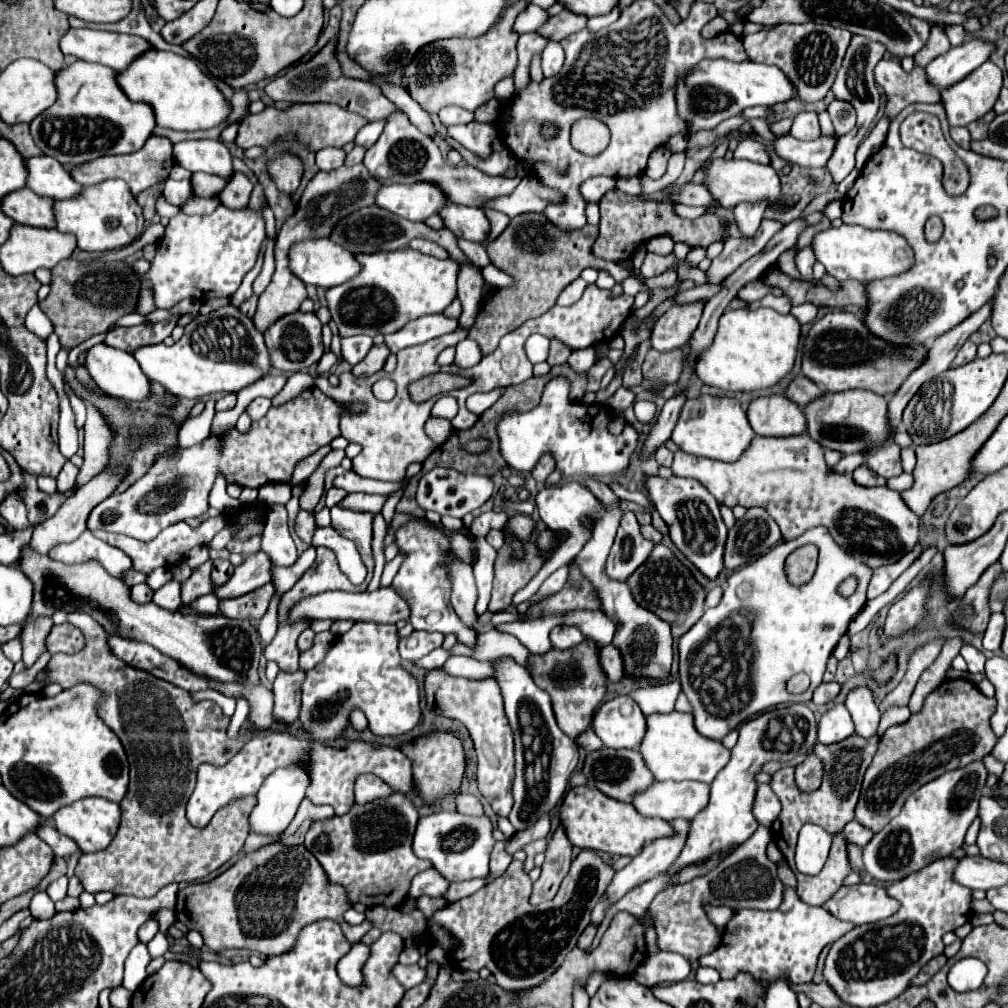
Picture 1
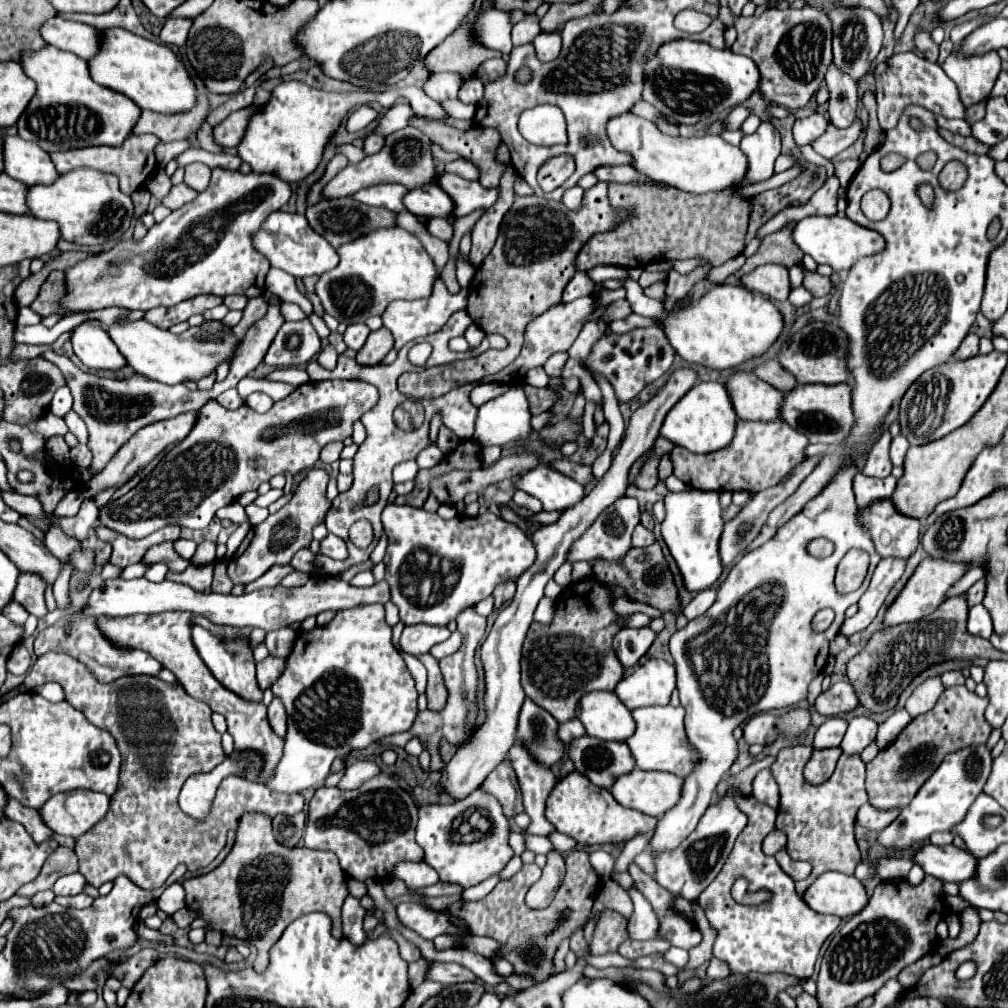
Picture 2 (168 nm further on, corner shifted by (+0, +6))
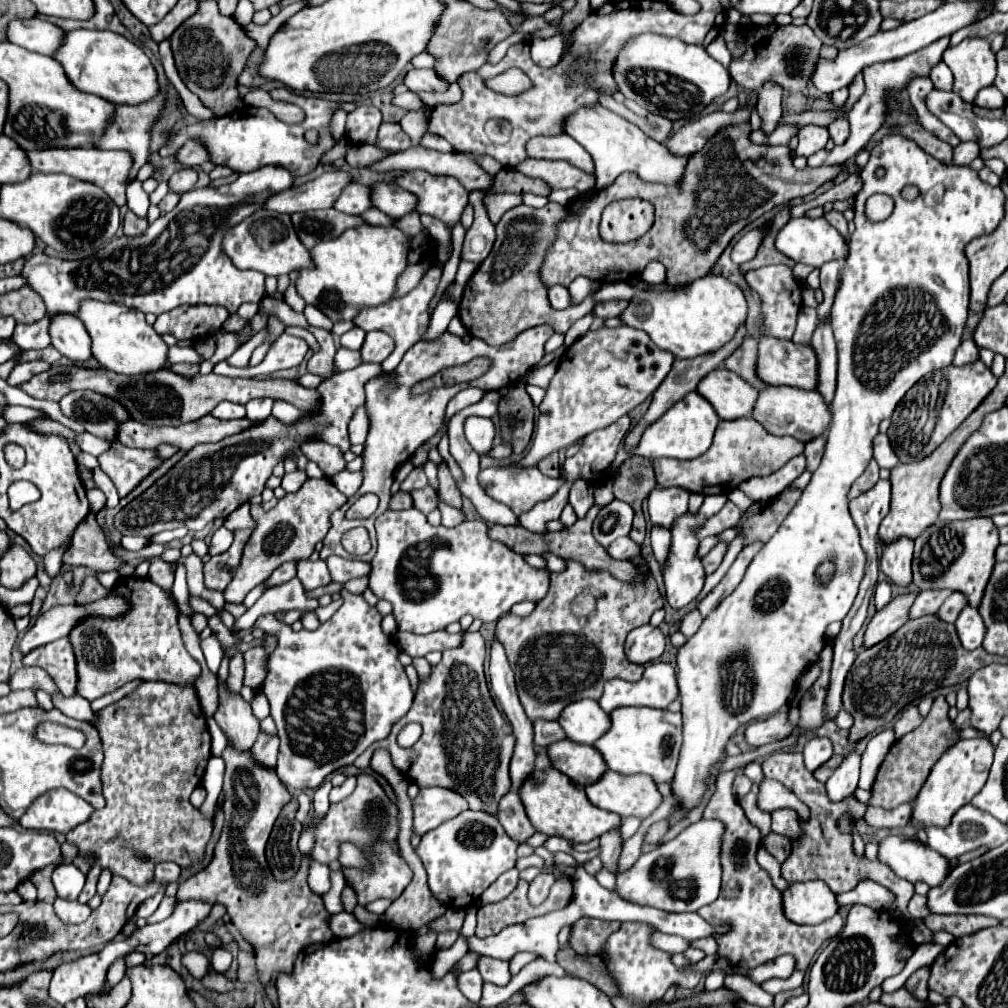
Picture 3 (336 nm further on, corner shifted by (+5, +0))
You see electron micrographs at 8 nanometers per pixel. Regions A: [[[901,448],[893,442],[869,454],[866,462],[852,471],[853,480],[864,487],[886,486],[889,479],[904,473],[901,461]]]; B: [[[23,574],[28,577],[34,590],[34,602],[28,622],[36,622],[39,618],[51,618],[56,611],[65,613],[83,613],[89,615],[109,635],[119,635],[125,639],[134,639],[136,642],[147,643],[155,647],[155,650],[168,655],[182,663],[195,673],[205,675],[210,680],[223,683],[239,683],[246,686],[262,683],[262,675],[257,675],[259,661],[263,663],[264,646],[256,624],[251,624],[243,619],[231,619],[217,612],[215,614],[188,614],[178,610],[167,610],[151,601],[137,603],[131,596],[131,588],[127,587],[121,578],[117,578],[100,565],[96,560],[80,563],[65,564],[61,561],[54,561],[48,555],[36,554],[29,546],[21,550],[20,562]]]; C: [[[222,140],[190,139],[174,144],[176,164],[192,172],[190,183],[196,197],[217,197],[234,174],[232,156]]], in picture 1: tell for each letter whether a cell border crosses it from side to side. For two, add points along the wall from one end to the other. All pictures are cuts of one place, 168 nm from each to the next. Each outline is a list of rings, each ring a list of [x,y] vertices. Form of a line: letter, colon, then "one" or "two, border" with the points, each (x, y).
A: two, border (866, 462), (872, 470), (887, 480)
B: one
C: two, border (192, 172), (204, 171), (226, 175), (229, 178)

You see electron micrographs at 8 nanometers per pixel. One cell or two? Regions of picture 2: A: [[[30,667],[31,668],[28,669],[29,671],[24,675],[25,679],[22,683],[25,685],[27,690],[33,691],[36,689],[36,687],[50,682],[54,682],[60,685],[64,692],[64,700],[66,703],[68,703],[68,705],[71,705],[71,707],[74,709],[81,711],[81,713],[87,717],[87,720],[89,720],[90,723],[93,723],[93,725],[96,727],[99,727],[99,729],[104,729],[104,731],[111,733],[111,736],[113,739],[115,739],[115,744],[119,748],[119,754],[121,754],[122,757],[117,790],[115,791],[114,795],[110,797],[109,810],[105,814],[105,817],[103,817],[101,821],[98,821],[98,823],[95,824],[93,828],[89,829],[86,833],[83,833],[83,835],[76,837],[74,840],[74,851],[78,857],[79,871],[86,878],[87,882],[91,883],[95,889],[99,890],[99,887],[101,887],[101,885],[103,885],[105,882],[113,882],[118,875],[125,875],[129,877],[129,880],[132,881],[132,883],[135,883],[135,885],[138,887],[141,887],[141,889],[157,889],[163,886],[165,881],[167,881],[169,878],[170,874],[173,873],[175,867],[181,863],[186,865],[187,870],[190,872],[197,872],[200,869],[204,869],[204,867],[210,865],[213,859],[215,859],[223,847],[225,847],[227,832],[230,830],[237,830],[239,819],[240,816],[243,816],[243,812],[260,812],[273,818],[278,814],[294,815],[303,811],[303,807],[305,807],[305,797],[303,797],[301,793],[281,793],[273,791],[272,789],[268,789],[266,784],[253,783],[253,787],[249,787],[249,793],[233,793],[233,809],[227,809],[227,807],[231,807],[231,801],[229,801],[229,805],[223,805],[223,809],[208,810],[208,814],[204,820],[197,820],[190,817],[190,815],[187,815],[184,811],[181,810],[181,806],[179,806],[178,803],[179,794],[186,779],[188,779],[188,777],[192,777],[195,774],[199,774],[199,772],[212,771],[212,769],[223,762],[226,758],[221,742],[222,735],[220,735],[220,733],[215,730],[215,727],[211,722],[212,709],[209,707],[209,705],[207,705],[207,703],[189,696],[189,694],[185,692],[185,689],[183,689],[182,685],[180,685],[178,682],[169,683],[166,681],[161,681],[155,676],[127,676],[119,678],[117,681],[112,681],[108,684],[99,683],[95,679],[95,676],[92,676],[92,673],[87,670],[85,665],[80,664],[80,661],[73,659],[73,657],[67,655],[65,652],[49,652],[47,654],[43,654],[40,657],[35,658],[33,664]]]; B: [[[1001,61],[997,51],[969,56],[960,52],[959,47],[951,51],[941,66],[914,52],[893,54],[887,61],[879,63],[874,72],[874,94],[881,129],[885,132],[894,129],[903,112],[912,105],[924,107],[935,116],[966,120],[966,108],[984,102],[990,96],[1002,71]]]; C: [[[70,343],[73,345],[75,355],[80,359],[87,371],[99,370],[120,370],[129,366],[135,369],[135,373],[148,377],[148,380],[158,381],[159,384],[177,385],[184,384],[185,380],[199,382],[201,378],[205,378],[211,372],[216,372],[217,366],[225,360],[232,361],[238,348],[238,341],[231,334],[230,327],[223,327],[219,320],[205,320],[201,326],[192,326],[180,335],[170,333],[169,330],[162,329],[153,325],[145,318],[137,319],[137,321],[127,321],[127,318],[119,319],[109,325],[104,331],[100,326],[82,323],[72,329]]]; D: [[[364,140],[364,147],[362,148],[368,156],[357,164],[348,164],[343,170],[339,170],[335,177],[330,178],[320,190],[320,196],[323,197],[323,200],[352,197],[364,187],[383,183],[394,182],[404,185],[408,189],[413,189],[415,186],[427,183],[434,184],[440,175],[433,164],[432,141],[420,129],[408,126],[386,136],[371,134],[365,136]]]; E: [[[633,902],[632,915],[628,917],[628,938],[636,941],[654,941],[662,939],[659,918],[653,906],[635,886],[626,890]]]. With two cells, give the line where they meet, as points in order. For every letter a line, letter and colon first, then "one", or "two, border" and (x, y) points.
A: one
B: two, border (940, 66), (956, 85), (958, 95), (966, 107)
C: two, border (106, 331), (107, 336), (127, 365)
D: two, border (386, 136), (382, 147), (377, 152), (368, 156)
E: one

